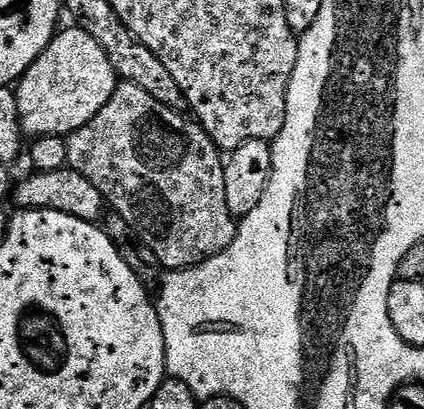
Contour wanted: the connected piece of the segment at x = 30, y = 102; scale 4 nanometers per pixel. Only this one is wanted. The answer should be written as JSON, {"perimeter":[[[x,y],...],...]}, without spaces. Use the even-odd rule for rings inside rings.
{"perimeter":[[[80,28],[72,29],[58,29],[44,52],[16,83],[21,132],[30,139],[74,134],[111,100],[117,87],[115,68],[111,68],[111,60],[107,60],[107,52],[99,48],[95,36]]]}

